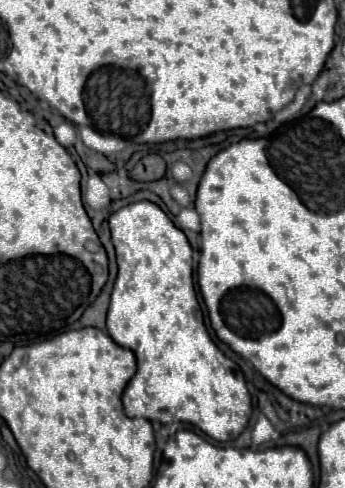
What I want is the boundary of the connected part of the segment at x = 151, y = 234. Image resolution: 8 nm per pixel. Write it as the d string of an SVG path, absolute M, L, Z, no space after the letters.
M148 200L132 202L110 216L112 242L118 260L118 278L110 297L106 329L124 348L136 354L138 370L128 382L122 402L126 416L158 420L162 424L188 422L218 442L228 442L242 434L252 414L252 400L238 364L234 364L210 338L194 292L192 246L186 234L174 226L160 206Z

